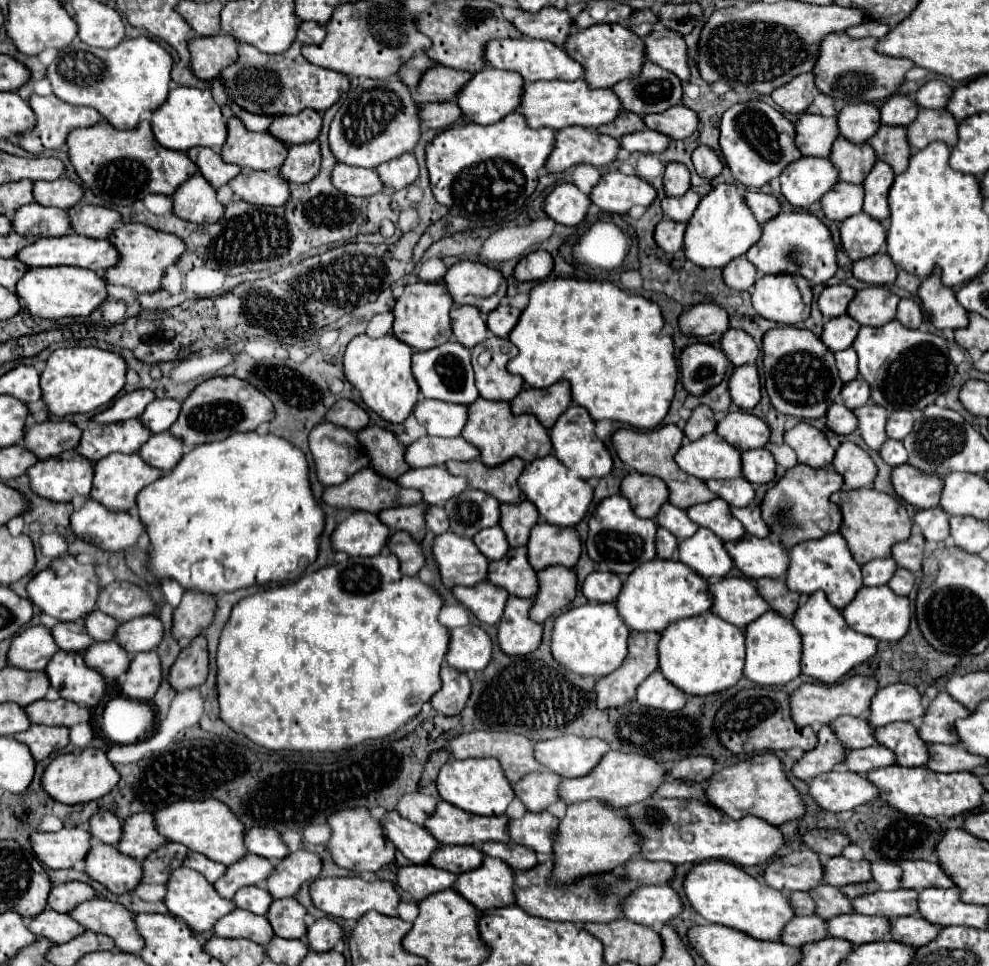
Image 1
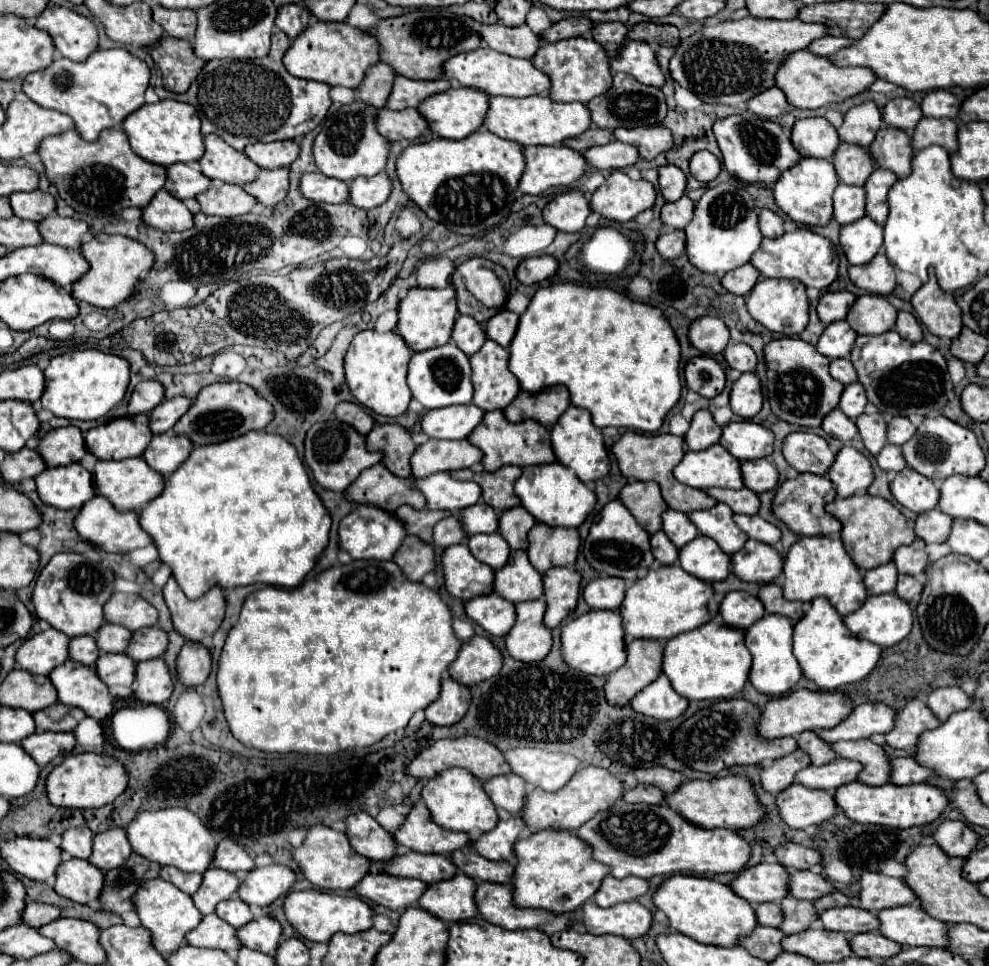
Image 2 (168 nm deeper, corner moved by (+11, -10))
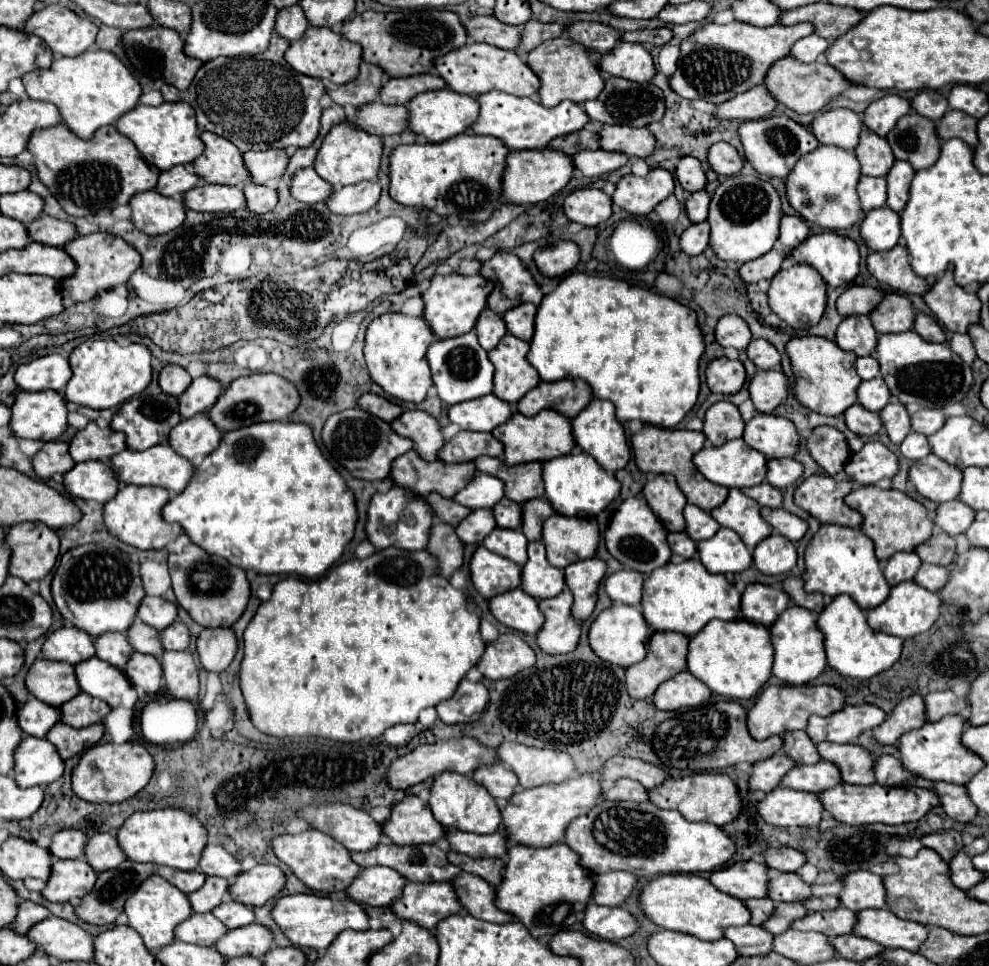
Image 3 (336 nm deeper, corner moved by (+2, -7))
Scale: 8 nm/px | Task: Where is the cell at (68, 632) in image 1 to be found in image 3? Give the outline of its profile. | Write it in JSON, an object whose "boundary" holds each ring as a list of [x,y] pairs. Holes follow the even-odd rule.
{"boundary":[[[106,632],[94,638],[96,656],[116,668],[124,668],[128,656],[132,654],[132,648],[126,642],[126,636],[122,632]]]}

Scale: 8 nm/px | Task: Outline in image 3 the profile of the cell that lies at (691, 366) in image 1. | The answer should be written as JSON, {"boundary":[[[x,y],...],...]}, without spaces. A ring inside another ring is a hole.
{"boundary":[[[716,358],[706,368],[706,384],[716,394],[736,394],[744,382],[746,372],[738,360]]]}

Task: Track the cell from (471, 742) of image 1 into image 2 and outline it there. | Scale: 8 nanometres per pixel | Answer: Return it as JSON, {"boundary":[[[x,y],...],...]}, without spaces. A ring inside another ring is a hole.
{"boundary":[[[467,735],[467,737],[459,737],[459,739],[441,739],[437,743],[433,743],[431,747],[423,749],[405,769],[407,775],[415,777],[415,779],[431,779],[435,777],[437,773],[449,769],[449,767],[461,767],[461,769],[467,769],[469,773],[473,773],[477,779],[489,779],[489,777],[495,777],[495,775],[503,775],[503,773],[509,773],[509,767],[507,767],[507,761],[503,759],[503,753],[479,739],[479,737],[473,737],[473,735]]]}

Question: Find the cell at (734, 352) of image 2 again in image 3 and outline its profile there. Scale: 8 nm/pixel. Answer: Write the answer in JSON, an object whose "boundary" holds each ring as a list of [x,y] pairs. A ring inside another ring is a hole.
{"boundary":[[[762,338],[752,340],[748,344],[748,348],[746,348],[746,354],[756,364],[758,370],[776,370],[776,368],[780,368],[778,350],[770,342],[766,342]]]}

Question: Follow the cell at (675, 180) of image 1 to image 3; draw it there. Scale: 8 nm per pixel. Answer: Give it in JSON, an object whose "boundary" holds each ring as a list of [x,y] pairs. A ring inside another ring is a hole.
{"boundary":[[[692,156],[680,158],[680,162],[676,166],[676,178],[686,192],[698,192],[706,184],[706,176],[700,168],[700,162]]]}

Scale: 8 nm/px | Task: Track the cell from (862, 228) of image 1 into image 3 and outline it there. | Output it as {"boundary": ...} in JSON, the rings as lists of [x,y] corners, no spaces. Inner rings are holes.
{"boundary":[[[888,206],[868,212],[860,224],[860,236],[870,250],[892,250],[900,240],[900,216]]]}

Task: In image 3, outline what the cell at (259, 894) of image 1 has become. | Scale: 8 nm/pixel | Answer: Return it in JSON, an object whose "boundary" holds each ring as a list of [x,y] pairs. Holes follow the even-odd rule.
{"boundary":[[[224,900],[220,906],[216,906],[212,910],[212,914],[222,920],[228,928],[240,928],[240,926],[246,926],[246,924],[252,924],[254,922],[254,910],[250,906],[244,906],[236,900]]]}

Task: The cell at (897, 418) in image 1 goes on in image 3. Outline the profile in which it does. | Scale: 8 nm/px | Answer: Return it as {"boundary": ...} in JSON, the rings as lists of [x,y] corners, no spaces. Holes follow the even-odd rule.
{"boundary":[[[918,410],[910,416],[910,420],[912,420],[912,430],[926,434],[926,436],[940,430],[946,422],[946,418],[940,410]]]}

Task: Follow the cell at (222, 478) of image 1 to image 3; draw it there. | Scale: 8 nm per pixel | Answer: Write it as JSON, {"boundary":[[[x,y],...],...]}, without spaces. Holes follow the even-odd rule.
{"boundary":[[[258,422],[226,432],[220,446],[194,468],[188,486],[164,506],[162,518],[180,524],[190,542],[208,554],[226,558],[232,566],[258,574],[296,574],[312,580],[342,556],[354,536],[358,514],[352,490],[322,456],[308,424]]]}

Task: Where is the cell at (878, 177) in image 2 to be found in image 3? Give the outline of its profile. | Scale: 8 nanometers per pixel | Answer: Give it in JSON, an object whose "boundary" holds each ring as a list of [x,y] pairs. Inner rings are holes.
{"boundary":[[[894,162],[894,166],[890,168],[886,180],[888,180],[888,200],[886,206],[894,212],[902,212],[908,200],[908,188],[910,188],[910,180],[914,176],[914,170],[908,162]]]}

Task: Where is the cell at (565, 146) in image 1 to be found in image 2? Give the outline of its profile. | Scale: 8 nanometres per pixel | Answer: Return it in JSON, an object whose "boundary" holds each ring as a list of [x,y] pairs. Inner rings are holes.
{"boundary":[[[563,145],[525,147],[523,157],[525,171],[519,179],[519,189],[527,195],[539,195],[549,187],[569,185],[577,181],[587,167],[583,155]]]}

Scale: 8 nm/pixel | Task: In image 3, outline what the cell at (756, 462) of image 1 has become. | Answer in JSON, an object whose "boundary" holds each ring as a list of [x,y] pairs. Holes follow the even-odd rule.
{"boundary":[[[776,458],[768,460],[768,476],[766,482],[776,488],[786,488],[794,484],[802,476],[802,464],[794,458]]]}

